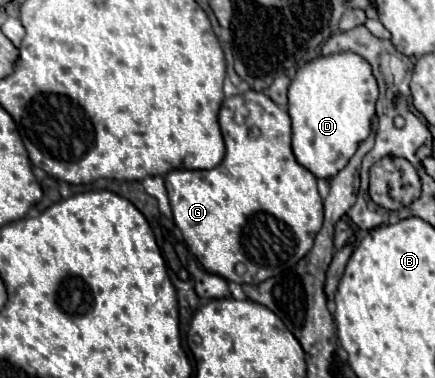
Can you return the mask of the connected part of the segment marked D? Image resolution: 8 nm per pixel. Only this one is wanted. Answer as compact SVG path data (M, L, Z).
M338 52L328 56L316 56L296 70L288 86L288 114L292 118L292 150L296 160L308 168L316 178L336 176L358 150L360 142L370 136L372 118L378 102L378 82L372 74L372 66L356 52Z

